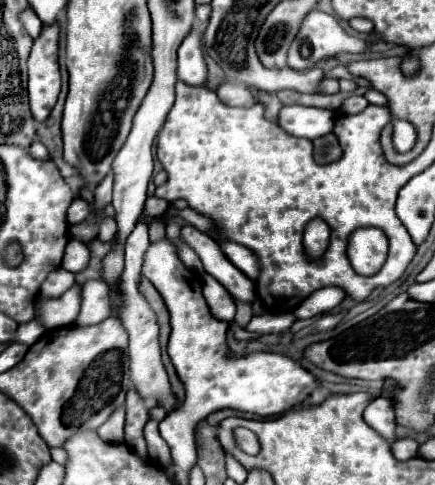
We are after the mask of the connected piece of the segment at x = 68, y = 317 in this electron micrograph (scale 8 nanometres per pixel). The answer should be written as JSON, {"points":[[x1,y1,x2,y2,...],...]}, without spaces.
{"points":[[73,284,63,296,41,302,39,320,47,330,63,328,63,326,73,324,73,320,79,314,79,308,81,308,81,286]]}

